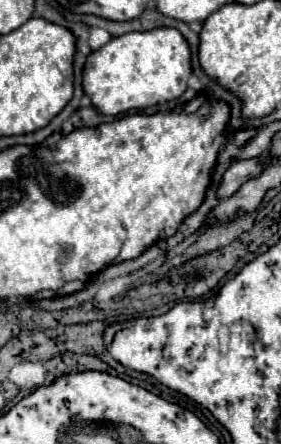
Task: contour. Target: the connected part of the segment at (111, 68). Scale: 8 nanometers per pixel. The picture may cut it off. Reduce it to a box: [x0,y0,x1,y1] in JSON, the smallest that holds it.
[83,27,191,115]

